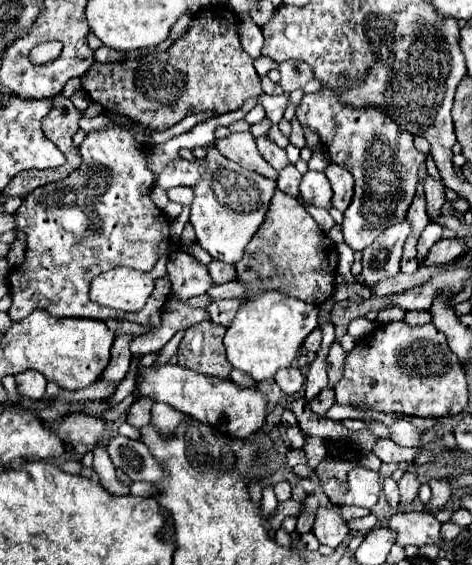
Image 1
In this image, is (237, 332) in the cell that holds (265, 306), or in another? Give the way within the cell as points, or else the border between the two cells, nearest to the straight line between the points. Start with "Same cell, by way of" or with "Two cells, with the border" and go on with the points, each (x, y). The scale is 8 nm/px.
Same cell, by way of (260, 328)

